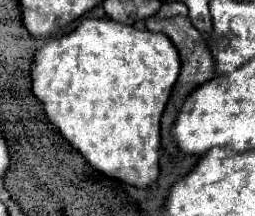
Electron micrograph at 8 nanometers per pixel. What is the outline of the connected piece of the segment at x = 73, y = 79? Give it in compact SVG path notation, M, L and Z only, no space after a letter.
M83 19L79 23L79 27L75 31L71 31L69 35L63 35L63 37L57 37L49 43L45 43L37 55L35 55L35 65L33 65L33 71L31 71L31 77L33 77L33 93L35 97L43 103L43 109L49 117L49 121L61 131L61 135L95 167L99 169L101 173L113 177L113 179L119 179L127 185L133 185L133 187L149 187L151 183L157 181L159 177L159 149L161 149L161 135L159 135L159 129L161 129L161 115L165 111L165 105L169 101L169 95L171 95L171 89L179 77L179 69L181 69L181 61L179 61L179 53L175 51L175 45L161 33L151 33L151 31L139 31L131 25L123 25L123 23L117 23L117 21L111 21L111 19Z

